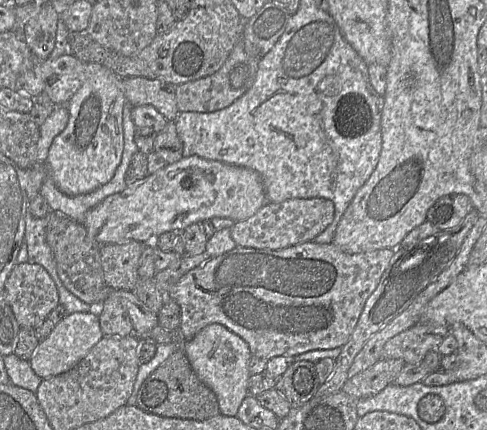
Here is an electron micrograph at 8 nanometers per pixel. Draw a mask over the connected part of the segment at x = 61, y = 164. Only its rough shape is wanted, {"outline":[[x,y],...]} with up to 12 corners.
{"outline":[[99,63],[66,103],[69,119],[45,164],[30,168],[29,202],[51,177],[92,192],[124,148],[122,78]]}

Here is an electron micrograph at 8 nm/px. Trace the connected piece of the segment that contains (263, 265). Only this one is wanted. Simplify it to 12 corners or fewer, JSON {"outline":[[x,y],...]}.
{"outline":[[236,246],[166,298],[266,360],[343,347],[394,250]]}

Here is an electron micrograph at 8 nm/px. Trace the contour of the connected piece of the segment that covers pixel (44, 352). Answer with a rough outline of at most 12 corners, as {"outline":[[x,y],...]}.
{"outline":[[96,312],[72,313],[29,363],[42,380],[74,368],[103,337]]}

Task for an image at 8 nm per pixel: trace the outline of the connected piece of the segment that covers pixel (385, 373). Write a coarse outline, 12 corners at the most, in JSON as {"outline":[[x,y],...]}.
{"outline":[[380,359],[348,378],[342,391],[356,399],[383,390],[405,366]]}

